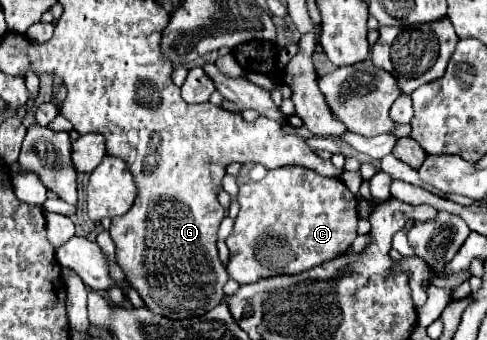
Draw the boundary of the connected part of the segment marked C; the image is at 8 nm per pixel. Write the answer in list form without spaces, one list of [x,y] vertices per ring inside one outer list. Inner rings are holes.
[[[286,166],[286,168],[278,168],[278,170],[268,170],[268,176],[260,182],[246,182],[240,186],[240,192],[236,196],[238,204],[240,204],[240,212],[238,212],[238,218],[236,218],[236,224],[234,224],[234,230],[232,234],[226,238],[226,246],[230,250],[230,262],[228,262],[228,276],[232,280],[236,280],[238,284],[254,284],[256,280],[260,278],[268,278],[268,276],[278,276],[278,274],[300,274],[300,272],[306,272],[318,264],[322,264],[324,260],[330,260],[334,256],[340,256],[348,250],[348,246],[352,244],[352,240],[356,238],[356,220],[358,220],[358,200],[356,196],[344,186],[344,182],[340,178],[326,178],[326,176],[320,176],[312,170],[306,170],[302,166]],[[274,240],[278,244],[286,244],[286,248],[290,248],[294,252],[294,260],[292,262],[274,262],[274,256],[276,256],[276,248],[274,248]]]

